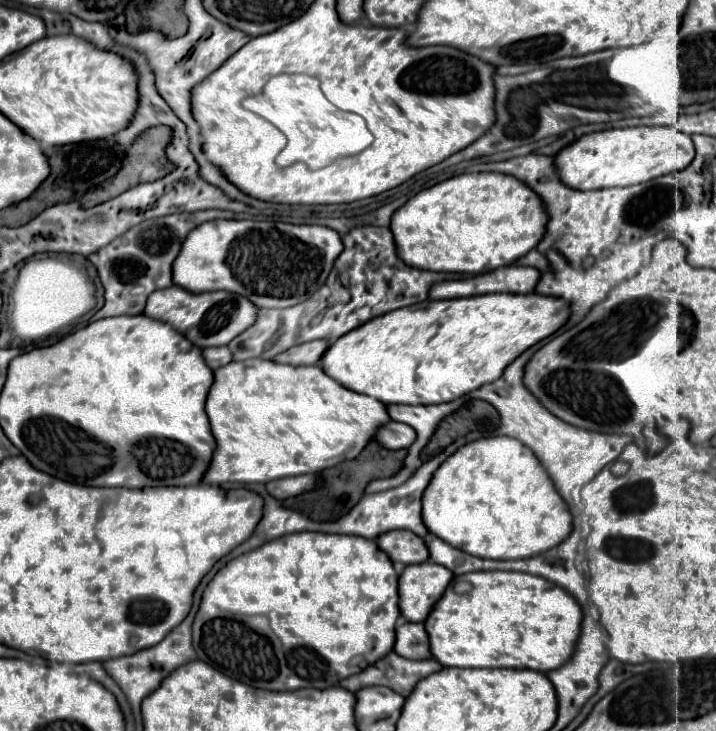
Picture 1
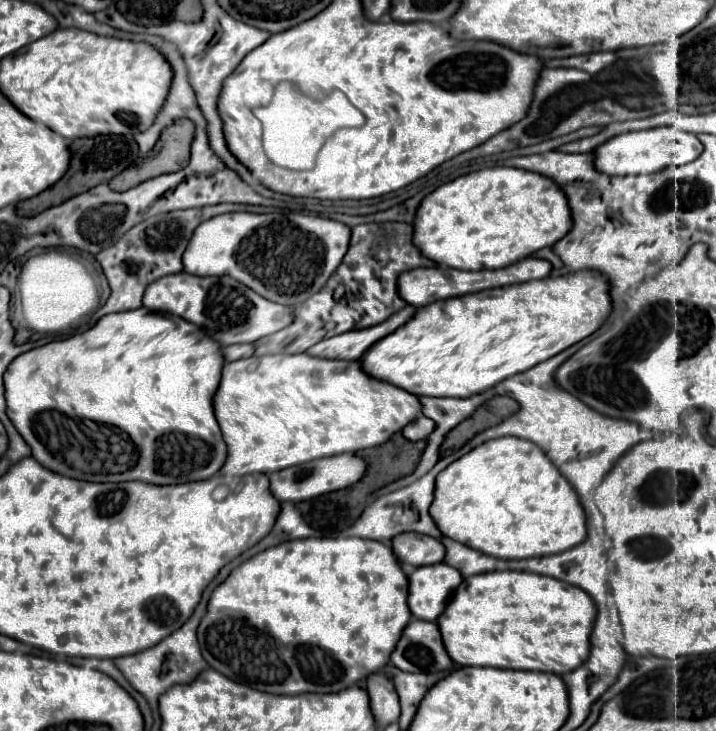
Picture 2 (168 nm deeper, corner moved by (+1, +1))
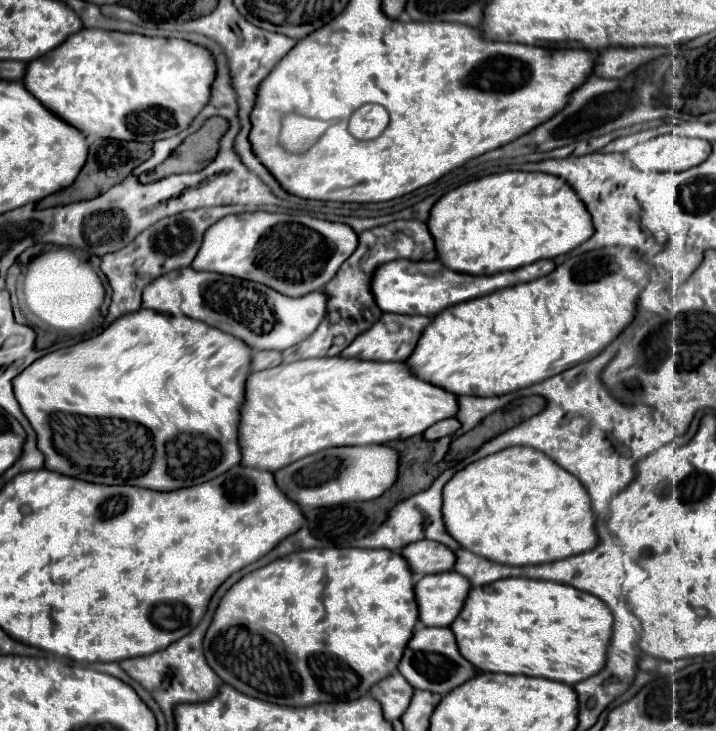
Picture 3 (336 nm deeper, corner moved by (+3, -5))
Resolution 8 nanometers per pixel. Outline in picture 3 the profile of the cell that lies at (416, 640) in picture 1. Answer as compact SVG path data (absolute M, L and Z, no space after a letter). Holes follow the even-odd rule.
M421 626L415 630L411 642L405 648L405 654L399 662L399 672L413 684L413 688L423 688L427 692L437 692L445 696L453 688L465 684L477 674L477 668L465 660L457 648L457 640L449 628L427 628Z

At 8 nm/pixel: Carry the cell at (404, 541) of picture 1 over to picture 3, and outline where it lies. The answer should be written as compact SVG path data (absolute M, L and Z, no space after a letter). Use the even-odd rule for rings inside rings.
M433 540L413 542L401 550L401 556L407 560L411 572L419 576L453 570L455 566L455 554L447 546Z

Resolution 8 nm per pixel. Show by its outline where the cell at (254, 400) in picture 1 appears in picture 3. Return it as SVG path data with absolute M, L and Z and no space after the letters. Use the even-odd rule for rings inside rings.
M335 356L281 364L263 372L251 372L247 380L247 398L241 408L239 428L243 454L241 464L277 472L325 448L387 444L423 434L431 424L455 416L457 410L457 394L449 394L447 390L417 378L405 362L367 362L359 358Z

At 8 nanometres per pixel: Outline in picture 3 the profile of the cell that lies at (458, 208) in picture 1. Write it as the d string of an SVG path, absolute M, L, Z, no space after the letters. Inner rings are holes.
M541 172L491 174L447 192L431 210L429 230L435 238L439 262L465 274L497 274L501 270L521 268L537 260L557 258L581 246L595 232L591 214L577 192L563 178Z

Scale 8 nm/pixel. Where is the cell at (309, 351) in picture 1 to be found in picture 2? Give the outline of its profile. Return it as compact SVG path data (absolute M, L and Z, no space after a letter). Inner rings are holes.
M407 306L397 314L393 314L387 322L381 322L379 326L371 326L367 330L353 330L347 334L339 334L335 338L327 338L311 346L311 350L305 350L305 354L327 358L327 360L357 360L373 342L381 340L383 336L399 328L403 322L407 322L413 316L413 312L415 308Z

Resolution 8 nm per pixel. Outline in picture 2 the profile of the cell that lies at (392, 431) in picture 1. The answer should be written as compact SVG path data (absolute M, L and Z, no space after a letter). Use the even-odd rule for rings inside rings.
M419 416L419 418L415 418L415 422L409 422L409 424L401 430L401 434L403 434L403 438L407 438L407 440L425 440L425 438L433 432L433 428L435 428L435 422L431 422L431 420L425 418L425 416Z

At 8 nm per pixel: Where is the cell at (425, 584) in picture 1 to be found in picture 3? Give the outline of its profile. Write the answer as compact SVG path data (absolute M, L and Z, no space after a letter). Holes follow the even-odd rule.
M457 572L429 574L415 584L419 620L425 626L451 626L459 616L471 584Z

